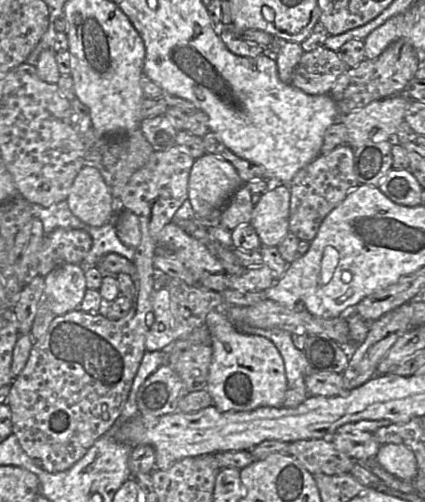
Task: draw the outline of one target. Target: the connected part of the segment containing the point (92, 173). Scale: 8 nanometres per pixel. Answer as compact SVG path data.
M89 164L76 176L67 202L79 220L93 227L112 222L120 210L99 170Z

